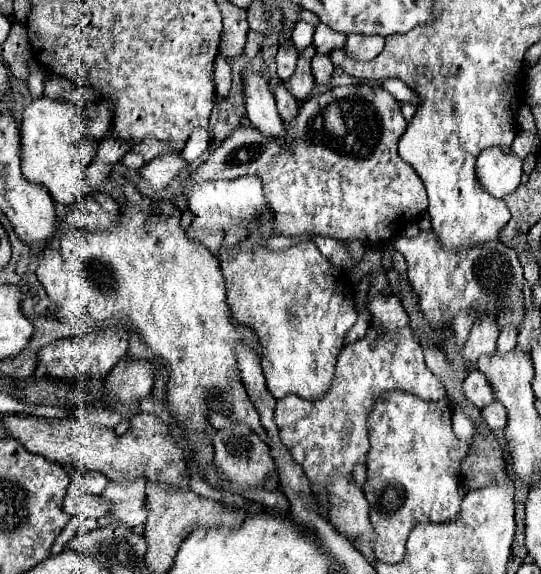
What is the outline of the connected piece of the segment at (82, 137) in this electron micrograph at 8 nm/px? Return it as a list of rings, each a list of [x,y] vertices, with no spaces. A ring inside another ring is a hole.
[[[42,94],[40,98],[34,98],[22,114],[22,172],[30,182],[46,186],[58,204],[72,204],[90,192],[86,170],[94,160],[100,142],[86,136],[88,124],[82,108],[72,100],[54,100]]]

